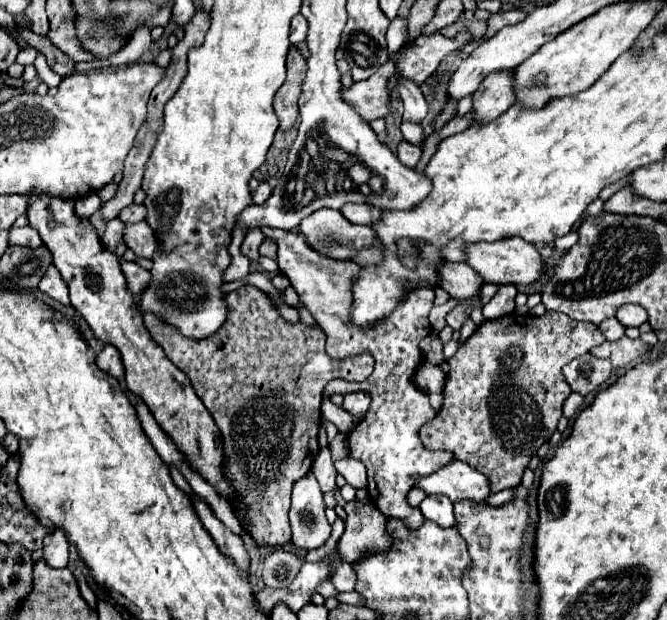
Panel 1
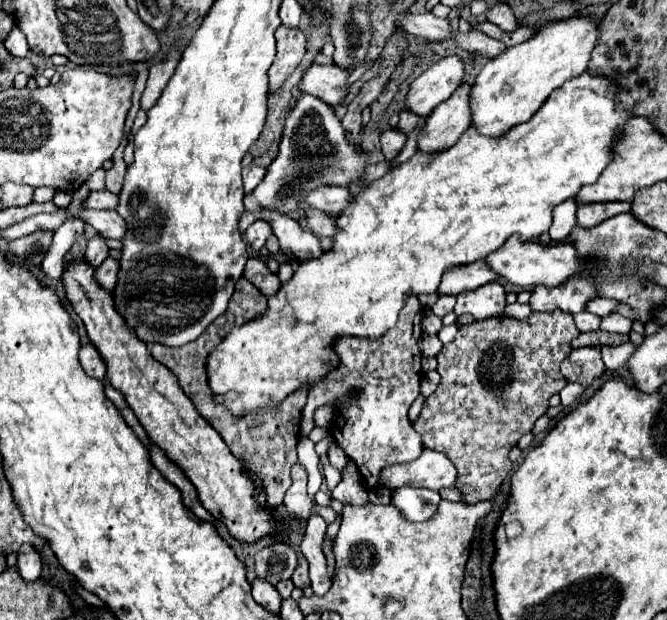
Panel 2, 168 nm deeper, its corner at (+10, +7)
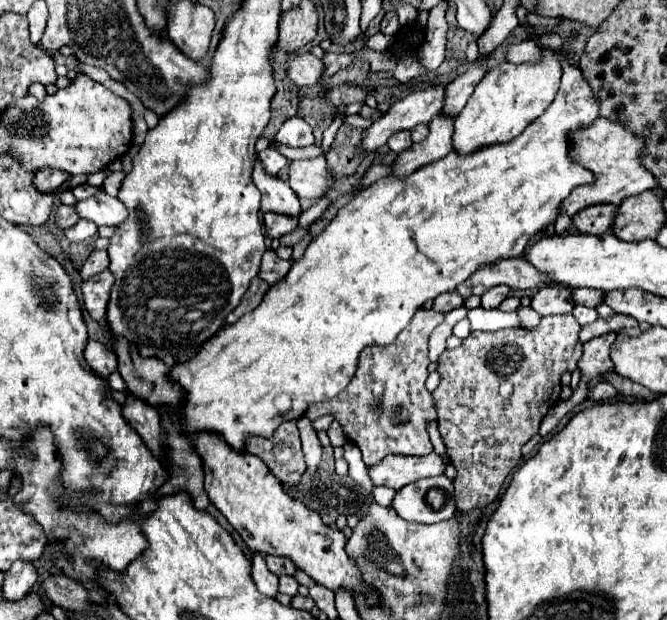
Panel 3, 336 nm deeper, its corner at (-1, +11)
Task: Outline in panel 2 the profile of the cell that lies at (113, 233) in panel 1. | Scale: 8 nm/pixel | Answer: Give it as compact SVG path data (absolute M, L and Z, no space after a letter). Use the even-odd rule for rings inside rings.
M96 234L96 236L88 242L88 248L86 248L84 260L86 260L90 266L98 268L106 256L108 256L108 246L104 244L104 238Z

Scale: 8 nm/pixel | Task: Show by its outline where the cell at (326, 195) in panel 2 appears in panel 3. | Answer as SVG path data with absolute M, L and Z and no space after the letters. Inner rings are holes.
M325 154L311 160L295 160L289 166L289 186L299 198L321 200L333 186L335 176L327 168Z

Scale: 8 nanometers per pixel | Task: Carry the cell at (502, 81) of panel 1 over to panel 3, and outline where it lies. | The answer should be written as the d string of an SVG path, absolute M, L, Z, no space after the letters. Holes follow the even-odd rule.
M435 116L429 122L429 136L423 142L413 144L411 150L399 154L399 158L395 160L395 174L407 176L415 172L419 166L445 158L453 150L451 144L451 136L455 130L453 124L455 124L453 116Z

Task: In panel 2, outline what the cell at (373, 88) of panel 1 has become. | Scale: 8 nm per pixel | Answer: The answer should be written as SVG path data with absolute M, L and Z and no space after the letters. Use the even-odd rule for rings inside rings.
M312 64L300 78L298 90L304 94L312 94L330 106L336 106L348 96L346 78L348 72L338 66Z

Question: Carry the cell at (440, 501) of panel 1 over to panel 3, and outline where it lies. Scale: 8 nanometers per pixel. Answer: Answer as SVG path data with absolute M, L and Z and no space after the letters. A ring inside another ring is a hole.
M435 476L435 478L423 478L419 482L407 484L401 490L397 490L397 496L393 500L393 508L403 520L419 522L419 524L433 524L441 522L453 516L455 512L455 500L453 500L453 482L447 476ZM431 488L443 490L445 504L439 510L433 510L427 502L427 492Z

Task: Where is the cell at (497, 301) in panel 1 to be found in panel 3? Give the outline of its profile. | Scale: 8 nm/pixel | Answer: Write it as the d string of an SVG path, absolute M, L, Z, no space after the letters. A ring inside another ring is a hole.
M495 286L491 290L487 290L483 296L481 296L481 306L483 308L499 308L501 302L509 296L509 288L507 286Z

